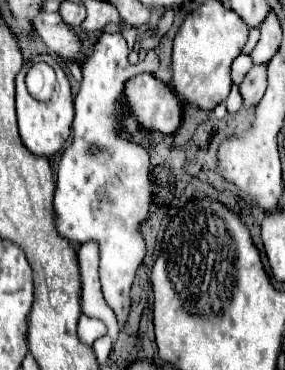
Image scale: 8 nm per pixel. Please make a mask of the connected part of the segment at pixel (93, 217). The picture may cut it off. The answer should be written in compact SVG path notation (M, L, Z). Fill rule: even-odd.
M103 33L95 43L95 53L85 59L83 81L73 99L73 143L65 149L59 161L57 185L53 195L53 215L57 231L71 243L97 243L99 247L99 281L107 305L113 309L119 329L123 329L131 307L131 285L135 271L141 265L147 245L139 225L149 219L151 207L151 179L149 153L139 143L127 139L121 129L125 107L125 83L143 73L154 74L159 59L154 50L136 64L127 61L129 49L121 33ZM101 149L101 153L91 153Z

